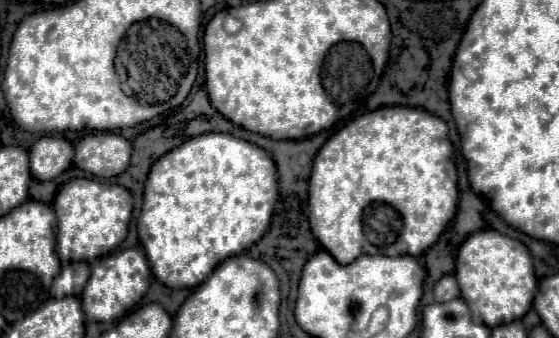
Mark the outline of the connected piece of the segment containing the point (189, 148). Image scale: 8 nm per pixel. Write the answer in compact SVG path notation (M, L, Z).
M207 132L161 156L145 182L137 232L149 266L169 288L195 288L229 256L249 250L269 228L279 196L271 156L225 132Z

